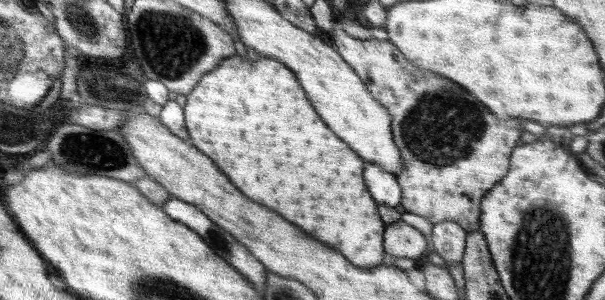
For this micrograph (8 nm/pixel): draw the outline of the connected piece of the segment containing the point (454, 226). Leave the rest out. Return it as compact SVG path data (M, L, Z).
M452 220L436 224L432 228L434 252L448 264L462 262L468 232Z

